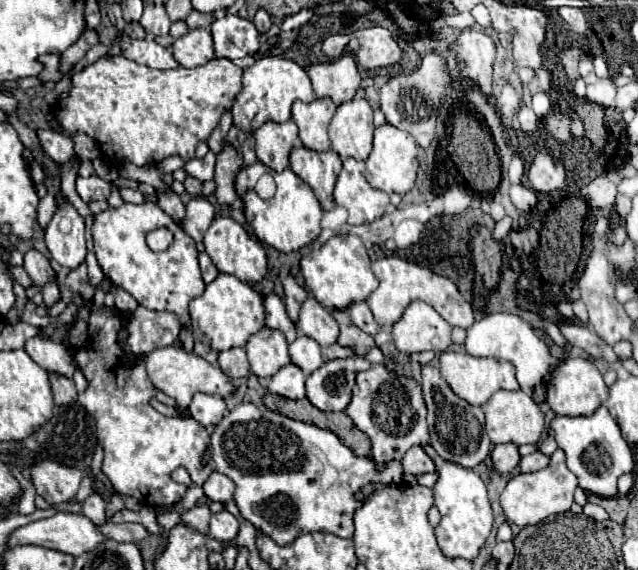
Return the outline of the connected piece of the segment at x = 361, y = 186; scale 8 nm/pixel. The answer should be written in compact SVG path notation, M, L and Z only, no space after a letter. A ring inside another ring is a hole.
M345 158L343 170L335 184L335 192L333 192L335 202L337 206L347 208L349 224L375 222L385 214L389 206L389 196L381 190L371 188L363 172L365 172L365 162Z

